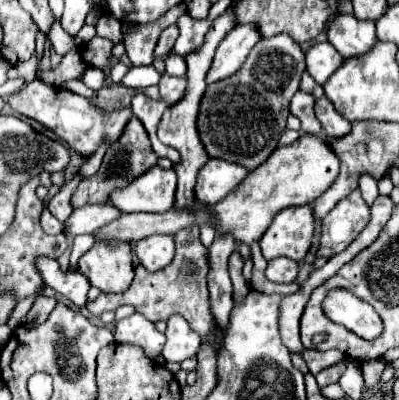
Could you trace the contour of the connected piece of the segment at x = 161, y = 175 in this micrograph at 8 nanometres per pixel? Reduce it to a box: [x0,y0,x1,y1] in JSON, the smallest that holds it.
[109,166,175,212]

